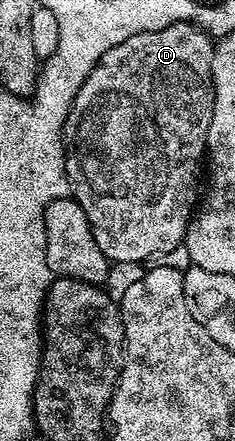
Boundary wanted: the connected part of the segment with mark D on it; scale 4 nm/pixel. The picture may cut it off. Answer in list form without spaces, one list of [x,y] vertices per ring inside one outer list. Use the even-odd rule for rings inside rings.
[[[175,23],[171,27],[163,27],[159,31],[147,31],[139,35],[131,35],[131,39],[123,39],[123,43],[119,43],[115,47],[111,47],[111,51],[107,51],[107,55],[103,55],[103,59],[97,61],[96,67],[91,71],[91,75],[87,75],[87,79],[83,83],[83,87],[79,87],[79,91],[75,95],[75,99],[69,105],[69,114],[65,120],[65,126],[61,128],[61,135],[65,142],[65,174],[69,180],[69,191],[74,201],[79,203],[79,207],[83,207],[83,211],[89,220],[89,226],[95,237],[95,243],[99,243],[99,251],[104,257],[108,257],[110,262],[117,261],[145,261],[148,257],[153,259],[160,258],[161,254],[171,251],[176,245],[182,244],[185,240],[185,233],[189,229],[189,222],[195,216],[195,206],[199,201],[199,189],[197,193],[197,176],[203,173],[203,158],[206,156],[205,136],[209,130],[211,123],[211,111],[213,110],[213,76],[211,75],[211,59],[213,58],[214,42],[211,40],[208,32],[199,28],[198,25],[188,25],[187,23]]]

